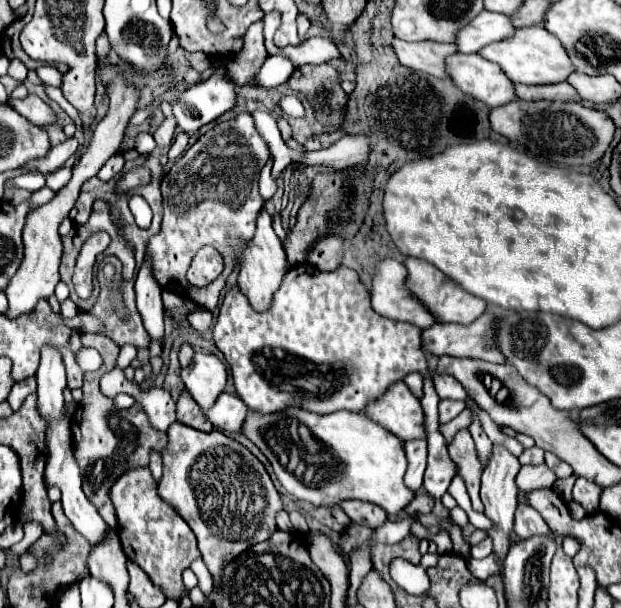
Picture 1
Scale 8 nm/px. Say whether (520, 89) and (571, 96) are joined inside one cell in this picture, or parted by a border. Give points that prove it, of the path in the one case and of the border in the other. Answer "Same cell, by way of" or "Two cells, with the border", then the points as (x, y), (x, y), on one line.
Same cell, by way of (546, 92)

